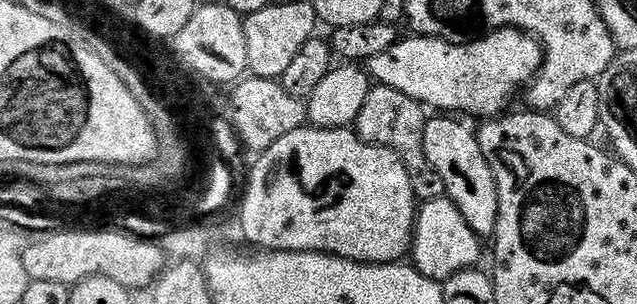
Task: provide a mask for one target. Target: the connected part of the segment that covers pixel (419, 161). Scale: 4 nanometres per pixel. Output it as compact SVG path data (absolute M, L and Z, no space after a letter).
M374 86L367 93L367 101L363 101L363 109L359 109L359 117L355 130L365 143L373 143L377 147L391 149L405 163L407 173L411 177L413 192L418 200L440 199L445 195L445 183L433 172L433 166L427 161L425 152L425 124L427 111L407 93L390 87Z

